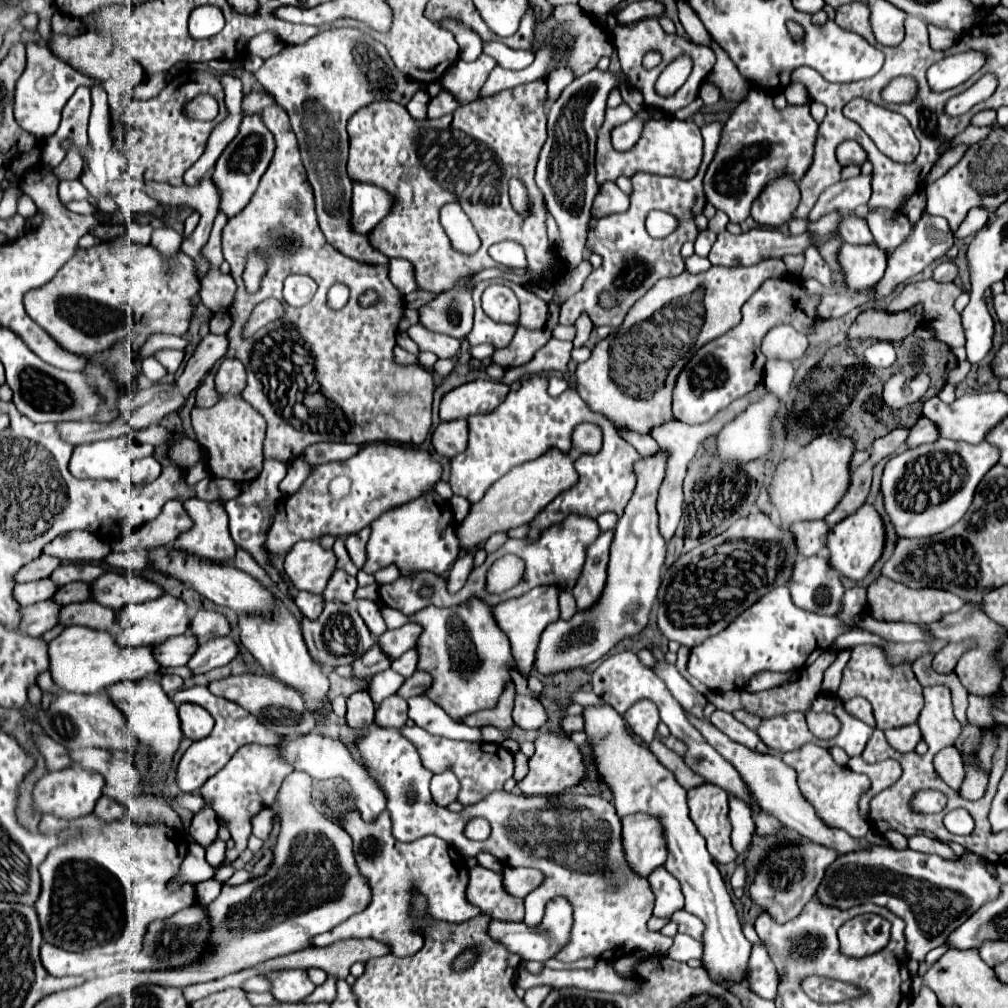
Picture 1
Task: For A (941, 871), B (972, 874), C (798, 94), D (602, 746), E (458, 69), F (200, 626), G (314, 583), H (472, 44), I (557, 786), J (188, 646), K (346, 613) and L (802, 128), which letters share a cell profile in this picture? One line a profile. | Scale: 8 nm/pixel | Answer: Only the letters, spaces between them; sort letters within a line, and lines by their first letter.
A B
C
D
E
F
G
H
I
J
K
L

